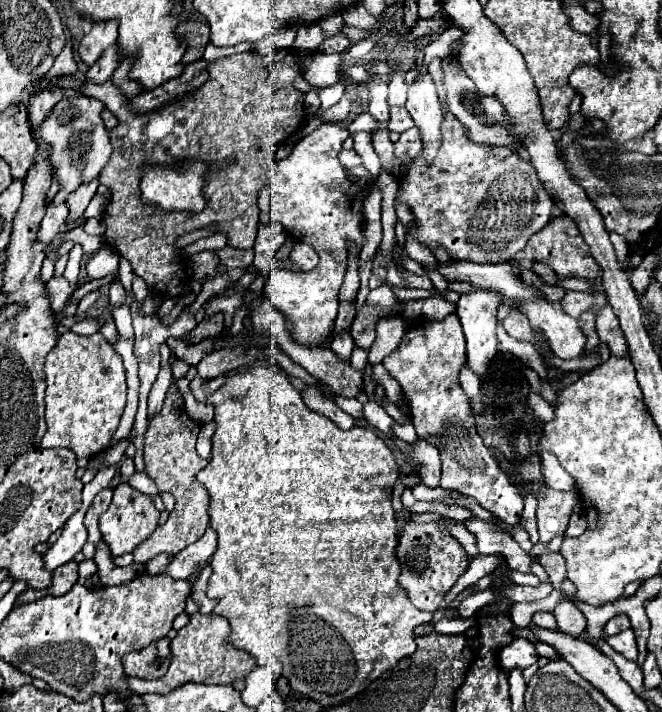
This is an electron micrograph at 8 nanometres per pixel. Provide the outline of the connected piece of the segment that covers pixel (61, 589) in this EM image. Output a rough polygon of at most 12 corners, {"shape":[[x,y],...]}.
{"shape":[[70,560],[52,574],[52,596],[62,596],[78,580],[78,562]]}

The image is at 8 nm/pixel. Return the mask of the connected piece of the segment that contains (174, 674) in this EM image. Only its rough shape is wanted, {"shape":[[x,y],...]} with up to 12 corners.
{"shape":[[192,614],[172,638],[166,676],[126,676],[136,694],[186,682],[232,684],[256,660],[218,614]]}

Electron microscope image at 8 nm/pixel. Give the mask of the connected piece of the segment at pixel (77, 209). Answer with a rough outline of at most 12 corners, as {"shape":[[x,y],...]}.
{"shape":[[98,180],[82,184],[68,196],[68,220],[78,222],[92,196],[96,194]]}

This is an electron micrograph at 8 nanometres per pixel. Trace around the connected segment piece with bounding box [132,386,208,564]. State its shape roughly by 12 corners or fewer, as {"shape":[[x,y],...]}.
{"shape":[[170,386],[150,420],[144,466],[176,506],[132,552],[178,554],[208,528],[208,492],[196,472],[200,424]]}

